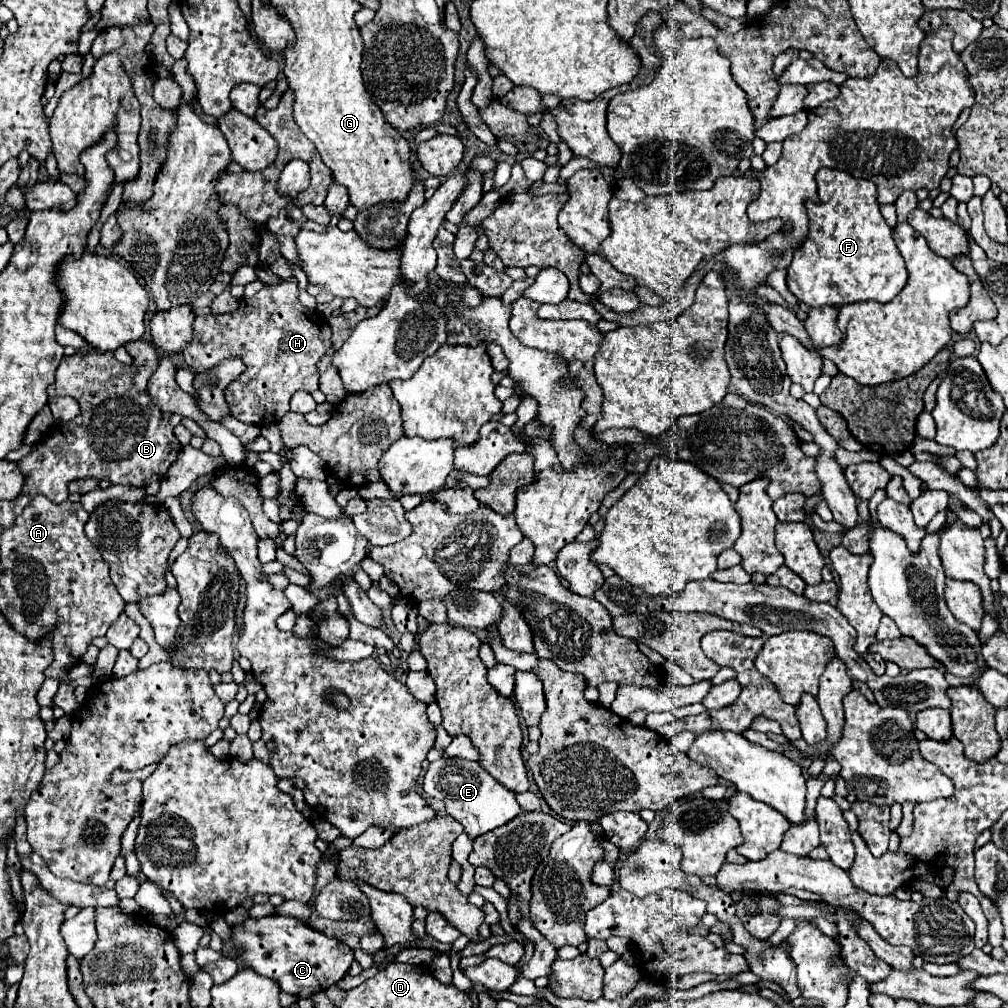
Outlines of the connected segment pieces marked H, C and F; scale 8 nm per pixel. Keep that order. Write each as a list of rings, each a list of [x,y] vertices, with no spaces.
[[[291,277],[281,285],[265,285],[249,299],[243,297],[239,309],[231,313],[195,317],[193,343],[183,351],[191,369],[209,371],[233,357],[239,357],[247,367],[225,389],[231,415],[241,423],[259,427],[279,423],[289,411],[293,393],[319,389],[317,363],[333,347],[331,329],[317,313],[307,311],[299,303],[297,293],[297,281]]]
[[[269,915],[263,919],[247,919],[247,923],[243,923],[241,927],[233,927],[233,943],[225,943],[225,953],[227,957],[235,957],[235,947],[241,947],[243,953],[239,953],[239,957],[257,973],[271,977],[279,983],[279,987],[285,993],[291,993],[295,997],[311,997],[319,991],[329,989],[331,985],[335,985],[339,979],[345,977],[351,961],[353,961],[353,949],[349,947],[347,951],[341,949],[341,941],[325,937],[323,933],[307,927],[305,923],[301,923],[299,919],[293,917],[281,917],[281,915]]]
[[[819,169],[817,171],[817,187],[819,187],[819,205],[807,205],[809,215],[809,241],[805,241],[799,249],[795,249],[793,263],[787,269],[787,287],[791,293],[805,303],[807,307],[817,305],[847,305],[857,301],[891,301],[907,283],[907,269],[901,259],[901,253],[891,237],[893,229],[887,225],[883,215],[879,213],[877,189],[873,181],[855,179],[845,171],[837,169]]]

